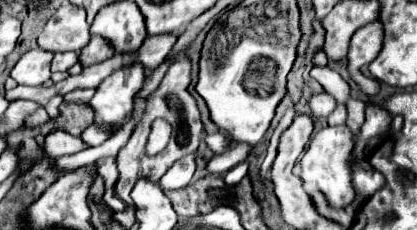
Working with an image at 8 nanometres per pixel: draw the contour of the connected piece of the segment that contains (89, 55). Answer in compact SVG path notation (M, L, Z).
M91 37L89 45L85 45L85 49L81 49L81 53L79 53L79 63L93 65L93 63L107 61L109 57L113 57L111 45L103 37Z

